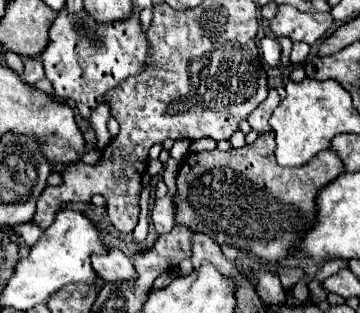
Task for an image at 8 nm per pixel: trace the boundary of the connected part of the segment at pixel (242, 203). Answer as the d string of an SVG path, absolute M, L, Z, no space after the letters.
M262 134L254 144L244 148L232 148L228 152L212 150L212 152L190 152L178 170L178 206L176 206L176 222L184 224L192 230L208 234L216 244L230 244L242 250L250 250L252 254L268 260L280 262L292 256L306 236L306 232L314 226L318 218L316 196L318 192L334 182L344 172L344 162L330 148L320 152L312 162L298 168L282 168L274 158L274 134Z

